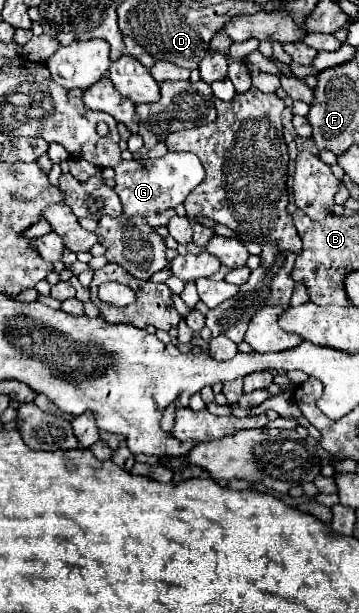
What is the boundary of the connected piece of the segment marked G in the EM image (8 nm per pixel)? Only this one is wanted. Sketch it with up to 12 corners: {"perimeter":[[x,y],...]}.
{"perimeter":[[190,152],[122,160],[126,216],[176,208],[204,180]]}

